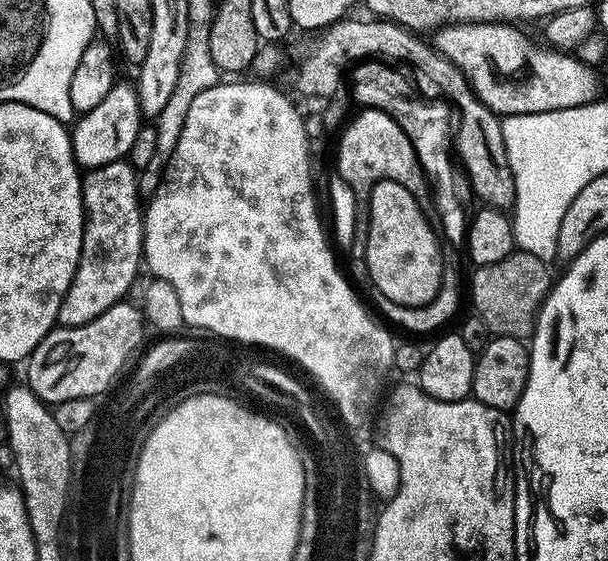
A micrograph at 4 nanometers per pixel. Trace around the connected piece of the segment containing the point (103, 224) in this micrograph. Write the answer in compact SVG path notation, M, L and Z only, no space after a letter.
M128 160L111 162L110 164L102 164L98 168L88 170L82 178L84 184L84 239L82 240L82 252L78 260L78 268L74 272L74 280L70 284L70 288L66 292L66 296L62 300L62 308L58 308L57 323L62 326L81 326L82 324L90 324L90 320L94 320L98 316L102 316L102 312L106 312L106 308L110 308L116 302L121 301L125 297L124 294L136 282L136 273L139 272L140 266L142 270L142 251L144 249L144 220L142 217L142 195L138 185L138 170Z

